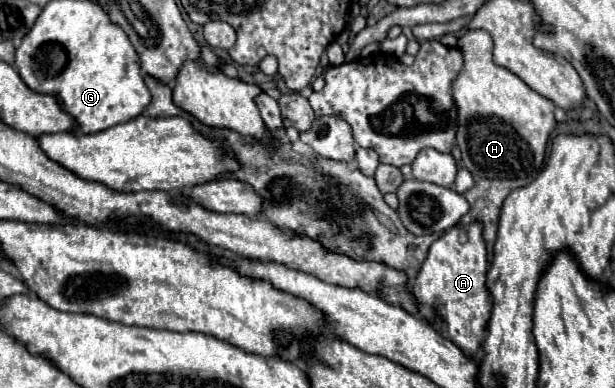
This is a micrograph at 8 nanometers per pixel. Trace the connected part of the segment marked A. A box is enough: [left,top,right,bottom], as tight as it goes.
[413,221,491,355]

